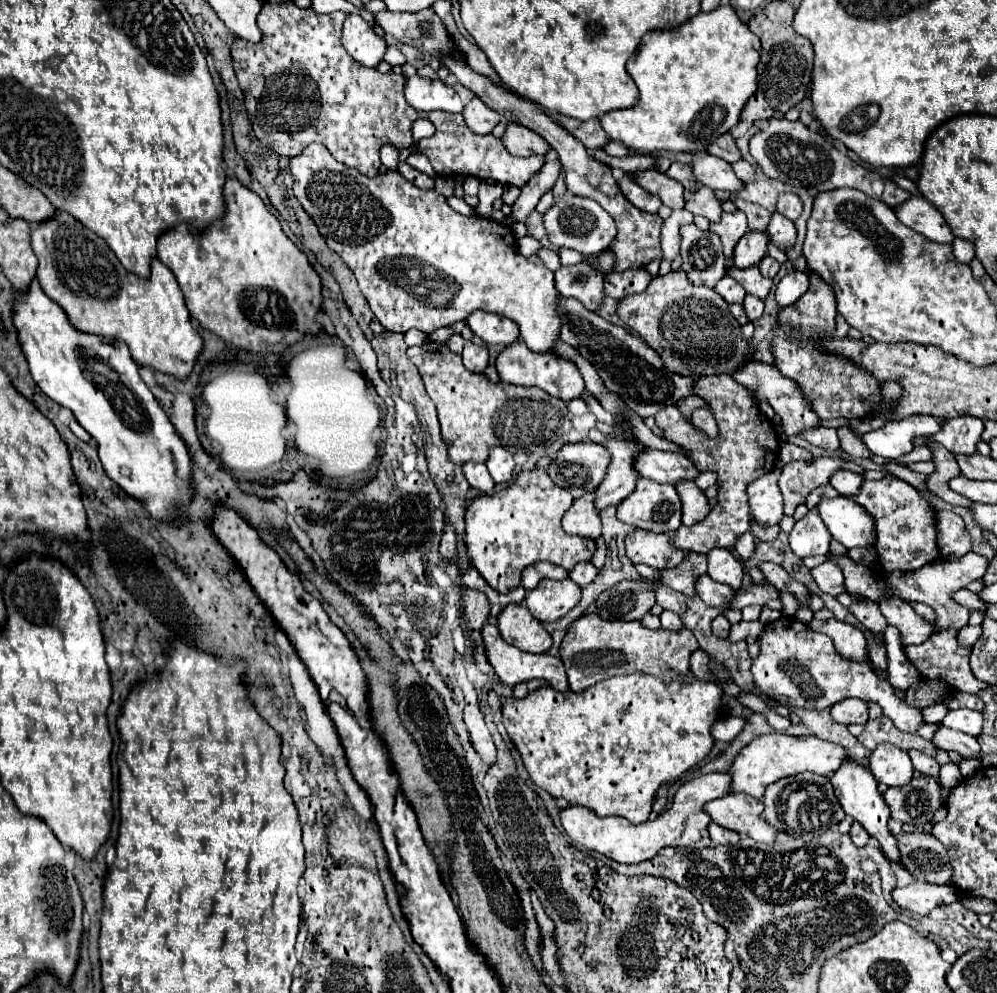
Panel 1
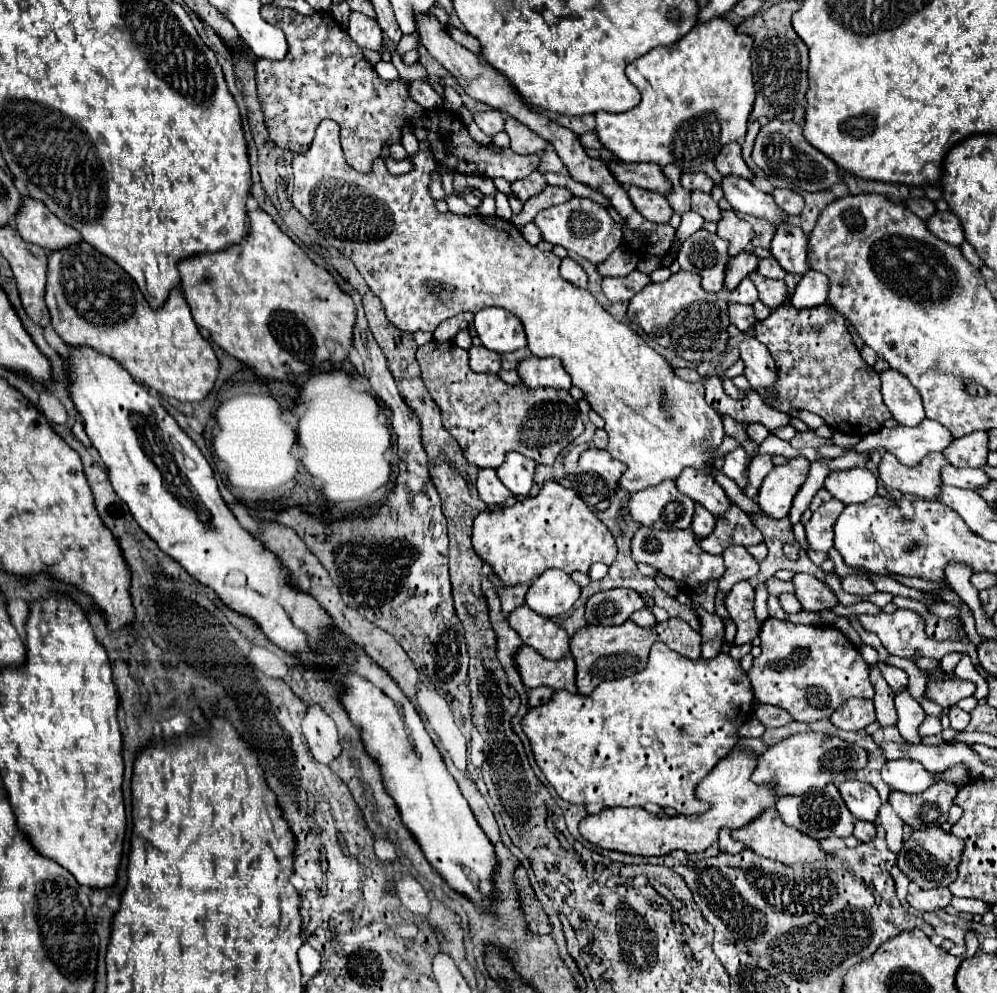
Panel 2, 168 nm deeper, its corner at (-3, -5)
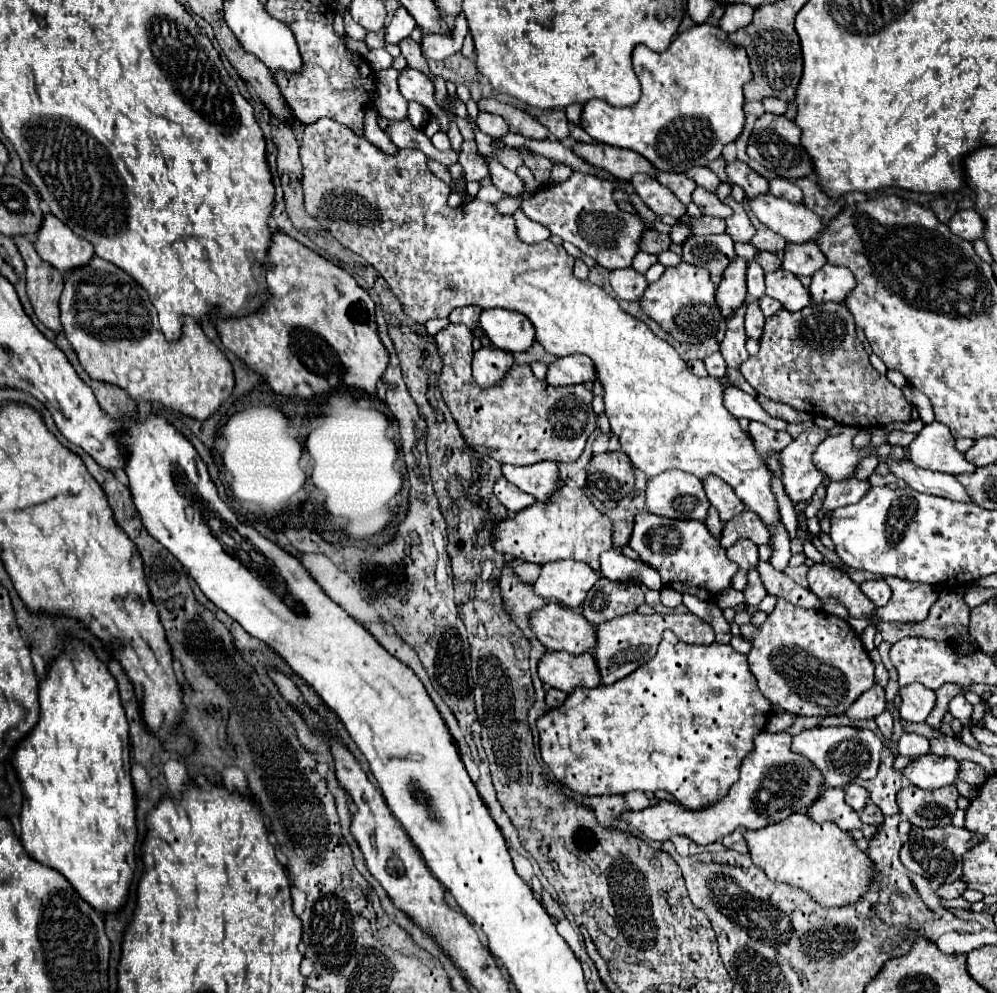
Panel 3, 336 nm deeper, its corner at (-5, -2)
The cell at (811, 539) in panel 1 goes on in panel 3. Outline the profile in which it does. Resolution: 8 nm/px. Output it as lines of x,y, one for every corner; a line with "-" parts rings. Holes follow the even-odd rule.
847,477
845,481
831,483
827,487
827,499
823,503
823,509
837,509
849,503
857,503
867,491
869,491
869,481
861,481
857,477

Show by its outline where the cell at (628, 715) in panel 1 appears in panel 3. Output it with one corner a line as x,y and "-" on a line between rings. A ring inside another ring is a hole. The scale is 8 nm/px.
665,631
659,651
649,663
641,665
629,677
625,677
609,687
601,685
595,689
575,689
561,707
551,709
543,717
537,719
537,729
539,729
539,745
541,745
543,761
549,765
553,775
573,791
579,791
583,795
617,795
617,793
629,793
629,791
663,789
663,791
669,791
687,809
701,809
705,805
721,801
727,795
729,787
739,777
739,765
741,765
743,757
753,749
753,739
757,733
763,731
769,717
771,717
771,703
763,697
763,693
759,693
757,681
755,681
753,673
749,671
747,655
737,653
731,645
721,645
717,641
713,641
711,645
689,645
689,643
679,641
671,631

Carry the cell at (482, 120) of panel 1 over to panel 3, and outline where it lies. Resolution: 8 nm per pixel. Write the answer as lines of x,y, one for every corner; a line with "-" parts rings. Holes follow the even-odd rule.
483,111
477,115
477,127
491,139
501,139
505,133
509,133
509,127
505,125
503,117
493,113
483,113

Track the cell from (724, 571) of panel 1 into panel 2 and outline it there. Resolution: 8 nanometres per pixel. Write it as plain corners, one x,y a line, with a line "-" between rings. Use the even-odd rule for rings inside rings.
729,546
723,552
723,560
725,574
719,578
719,598
723,598
733,588
733,584
741,580
751,580
759,572
759,564
753,560
745,546

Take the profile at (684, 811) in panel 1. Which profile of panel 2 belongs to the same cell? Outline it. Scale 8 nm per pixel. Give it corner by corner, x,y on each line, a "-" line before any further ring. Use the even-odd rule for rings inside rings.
731,752
725,756
697,788
697,800
709,804
707,812
673,818
659,818
643,808
605,808
599,814
589,814
579,824
579,834
593,846
603,850
615,850
631,856
667,856
673,850
683,850
687,854
703,852
713,842
717,842
717,832
721,828
741,828
759,816
765,808
775,806
775,792
769,786
757,786
749,780
755,770
755,756
747,752

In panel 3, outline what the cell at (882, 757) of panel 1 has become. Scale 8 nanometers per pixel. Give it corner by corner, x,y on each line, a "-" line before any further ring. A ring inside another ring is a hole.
927,755
919,761
913,761
903,769
903,775
921,789
941,789
947,785
955,785
959,775
959,761
953,757

